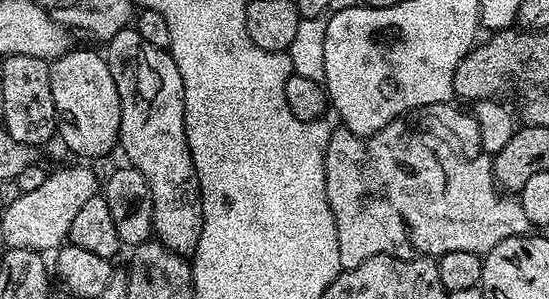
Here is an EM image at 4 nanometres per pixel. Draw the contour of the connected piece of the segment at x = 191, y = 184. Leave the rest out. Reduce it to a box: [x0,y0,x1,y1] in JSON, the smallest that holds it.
[104,27,204,255]

